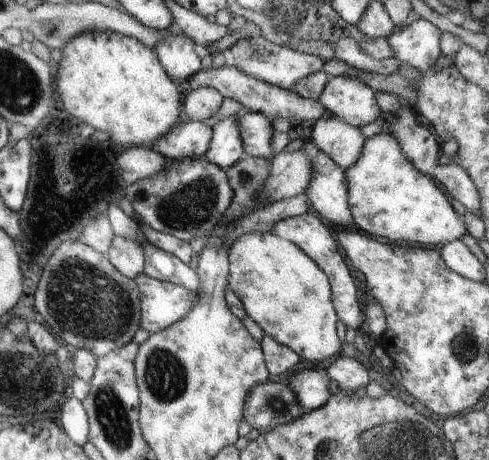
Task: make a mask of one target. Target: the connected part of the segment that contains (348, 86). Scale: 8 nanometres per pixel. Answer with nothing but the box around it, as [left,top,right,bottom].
[318,76,382,128]

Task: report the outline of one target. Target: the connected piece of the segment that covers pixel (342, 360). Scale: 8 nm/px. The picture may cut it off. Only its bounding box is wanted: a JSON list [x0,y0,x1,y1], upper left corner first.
[325,355,370,393]

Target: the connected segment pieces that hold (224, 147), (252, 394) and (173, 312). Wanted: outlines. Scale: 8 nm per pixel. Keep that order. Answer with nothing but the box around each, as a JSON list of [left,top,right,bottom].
[[203,111,247,170],[244,379,306,433],[133,272,199,335]]

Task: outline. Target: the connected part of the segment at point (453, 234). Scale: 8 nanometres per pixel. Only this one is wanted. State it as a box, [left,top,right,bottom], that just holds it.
[345,131,468,246]

